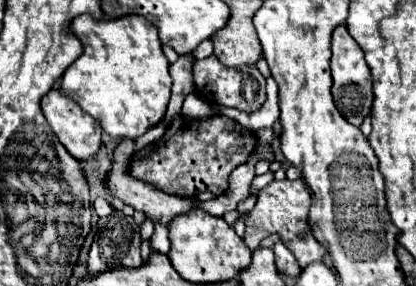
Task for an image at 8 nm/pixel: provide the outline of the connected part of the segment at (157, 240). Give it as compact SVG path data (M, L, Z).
M154 223L154 235L150 237L150 243L152 243L152 251L168 253L168 249L170 249L168 227L164 227L162 223Z

